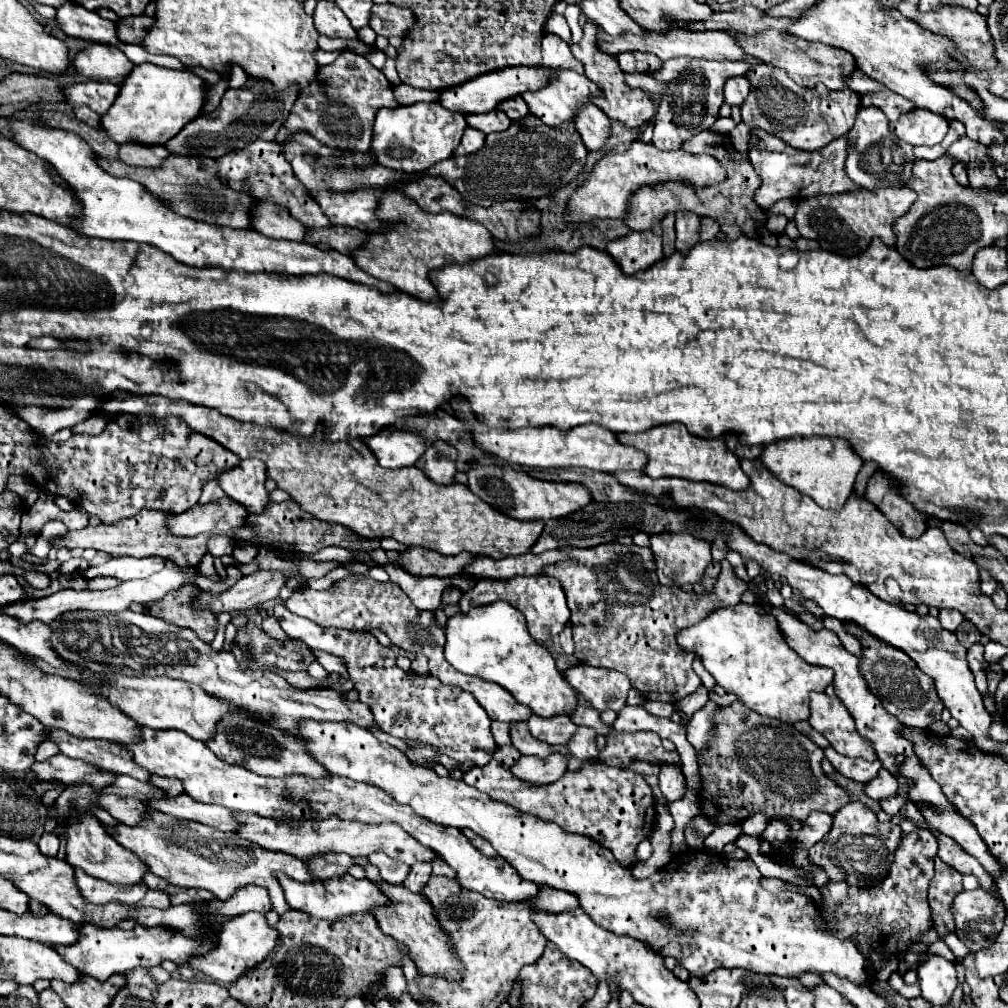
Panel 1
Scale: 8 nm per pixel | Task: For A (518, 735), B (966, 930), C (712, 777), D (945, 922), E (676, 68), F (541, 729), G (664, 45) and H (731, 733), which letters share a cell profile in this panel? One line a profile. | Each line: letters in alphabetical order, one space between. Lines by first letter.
A
B
C H
D
E
F
G

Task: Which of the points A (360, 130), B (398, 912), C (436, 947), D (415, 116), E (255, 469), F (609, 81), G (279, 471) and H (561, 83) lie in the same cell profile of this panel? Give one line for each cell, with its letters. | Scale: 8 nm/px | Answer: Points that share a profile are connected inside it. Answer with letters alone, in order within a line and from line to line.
A
B C
D
E
F
G
H

